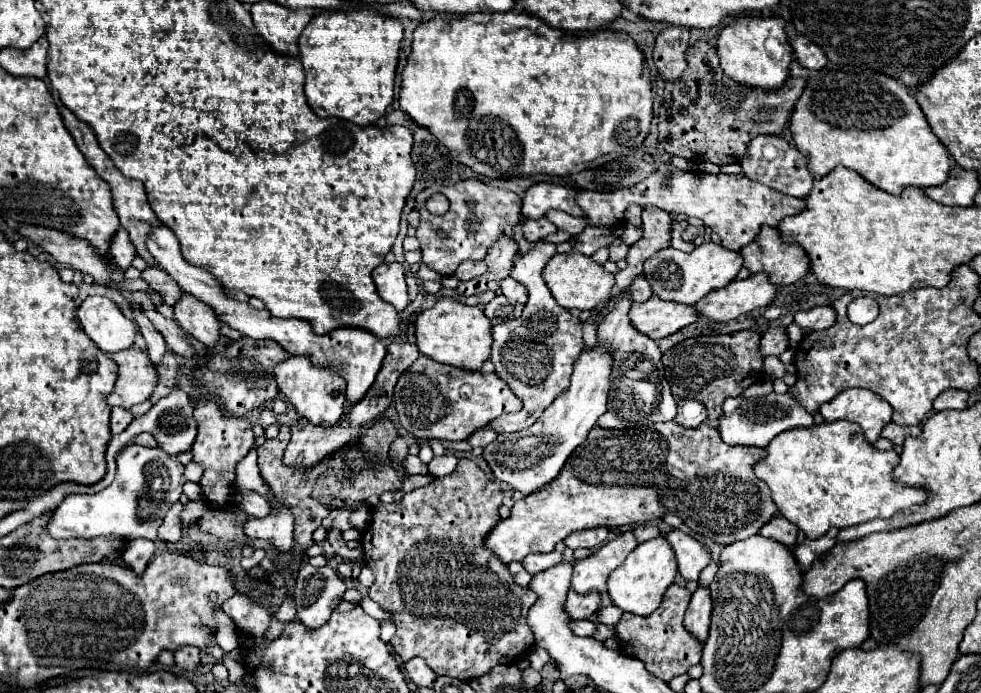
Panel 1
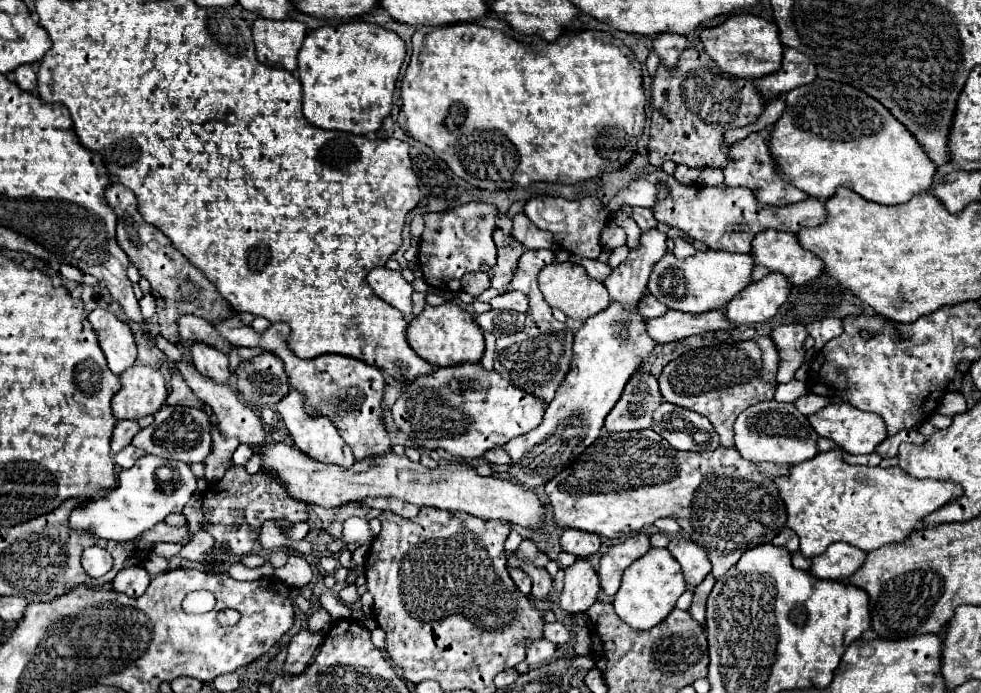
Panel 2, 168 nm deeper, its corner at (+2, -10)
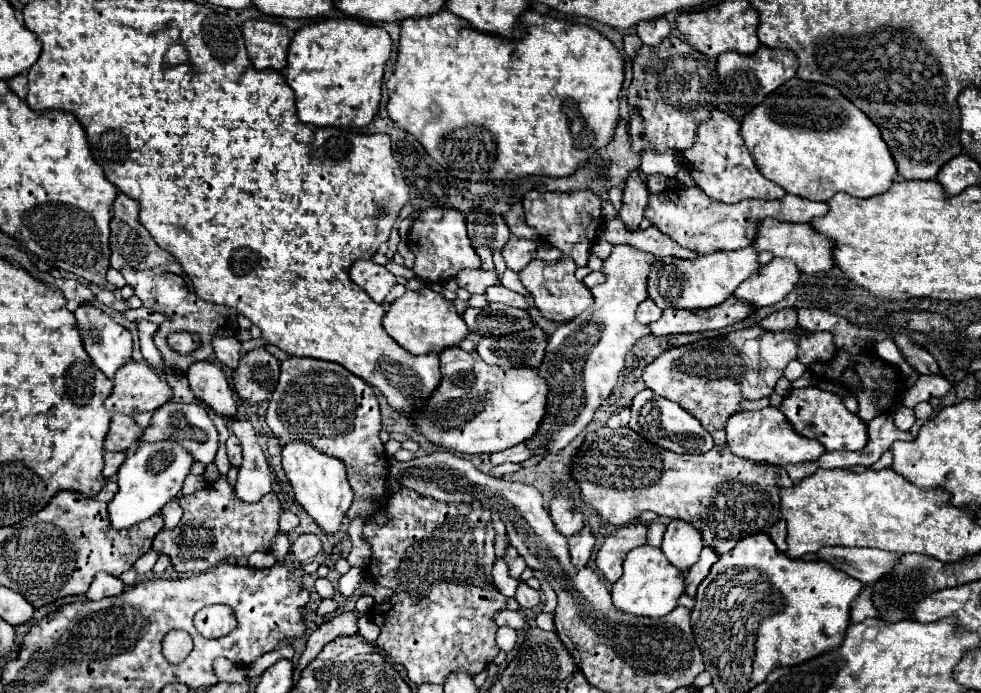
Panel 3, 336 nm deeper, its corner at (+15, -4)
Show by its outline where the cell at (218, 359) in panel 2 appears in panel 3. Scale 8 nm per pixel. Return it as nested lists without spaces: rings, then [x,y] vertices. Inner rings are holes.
[[[214,361],[192,363],[192,367],[186,371],[186,377],[196,399],[208,403],[218,415],[234,417],[238,413],[226,375]]]

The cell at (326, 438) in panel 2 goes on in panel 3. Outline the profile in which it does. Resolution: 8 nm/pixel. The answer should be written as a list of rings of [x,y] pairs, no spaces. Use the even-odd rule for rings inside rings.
[[[296,439],[292,443],[282,445],[282,467],[286,471],[288,481],[294,487],[296,501],[308,511],[308,515],[328,533],[334,533],[340,529],[340,521],[344,519],[346,511],[352,505],[354,491],[348,485],[346,479],[346,467],[342,459],[324,455],[322,451],[316,451],[310,443],[304,443],[302,439]]]

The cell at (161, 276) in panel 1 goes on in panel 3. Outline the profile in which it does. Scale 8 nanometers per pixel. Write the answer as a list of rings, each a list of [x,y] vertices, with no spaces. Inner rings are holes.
[[[216,337],[212,339],[214,355],[220,363],[234,369],[240,361],[240,341],[236,337]]]

